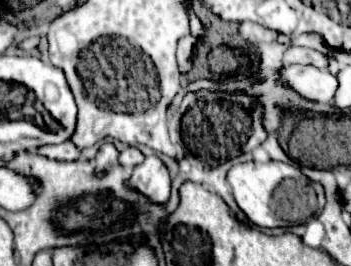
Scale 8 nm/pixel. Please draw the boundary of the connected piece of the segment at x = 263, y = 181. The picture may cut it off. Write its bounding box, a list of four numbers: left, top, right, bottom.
[227,162,297,228]

